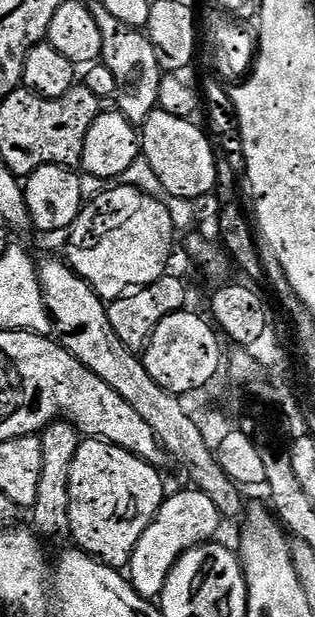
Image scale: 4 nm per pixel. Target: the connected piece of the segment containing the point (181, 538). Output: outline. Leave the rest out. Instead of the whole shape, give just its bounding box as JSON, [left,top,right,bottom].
[129,488,221,599]

